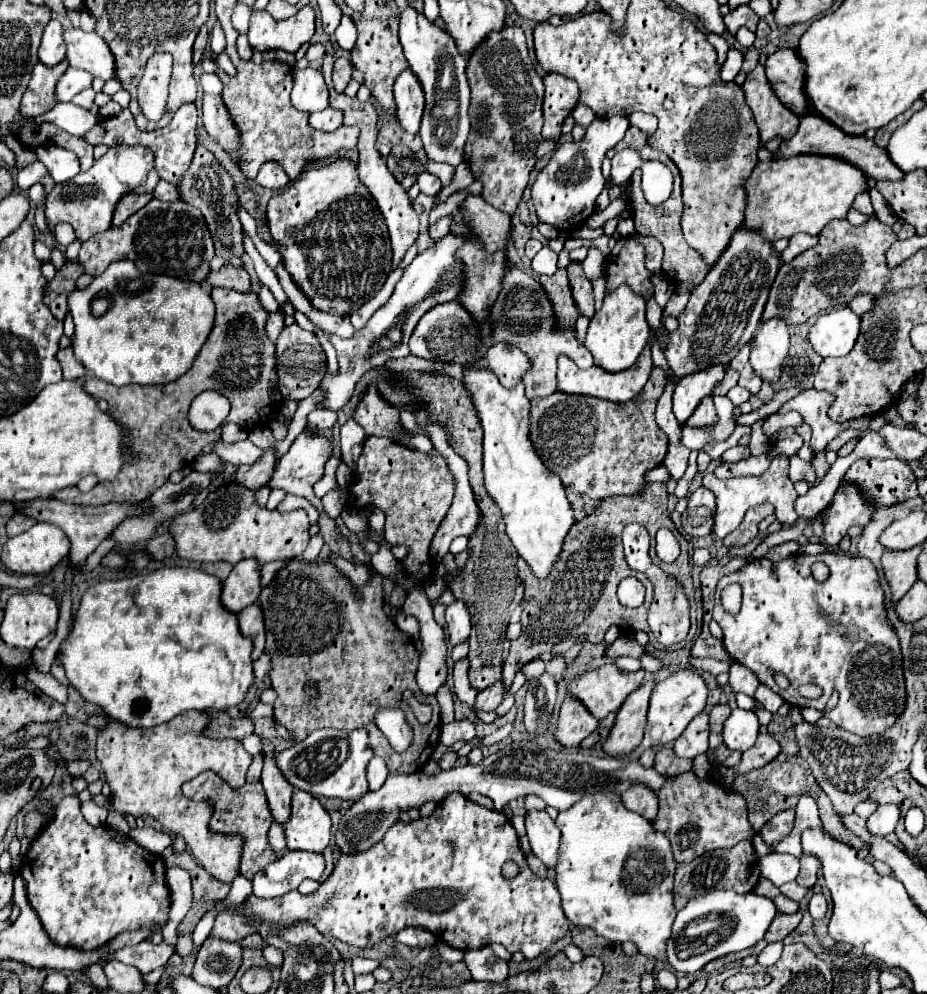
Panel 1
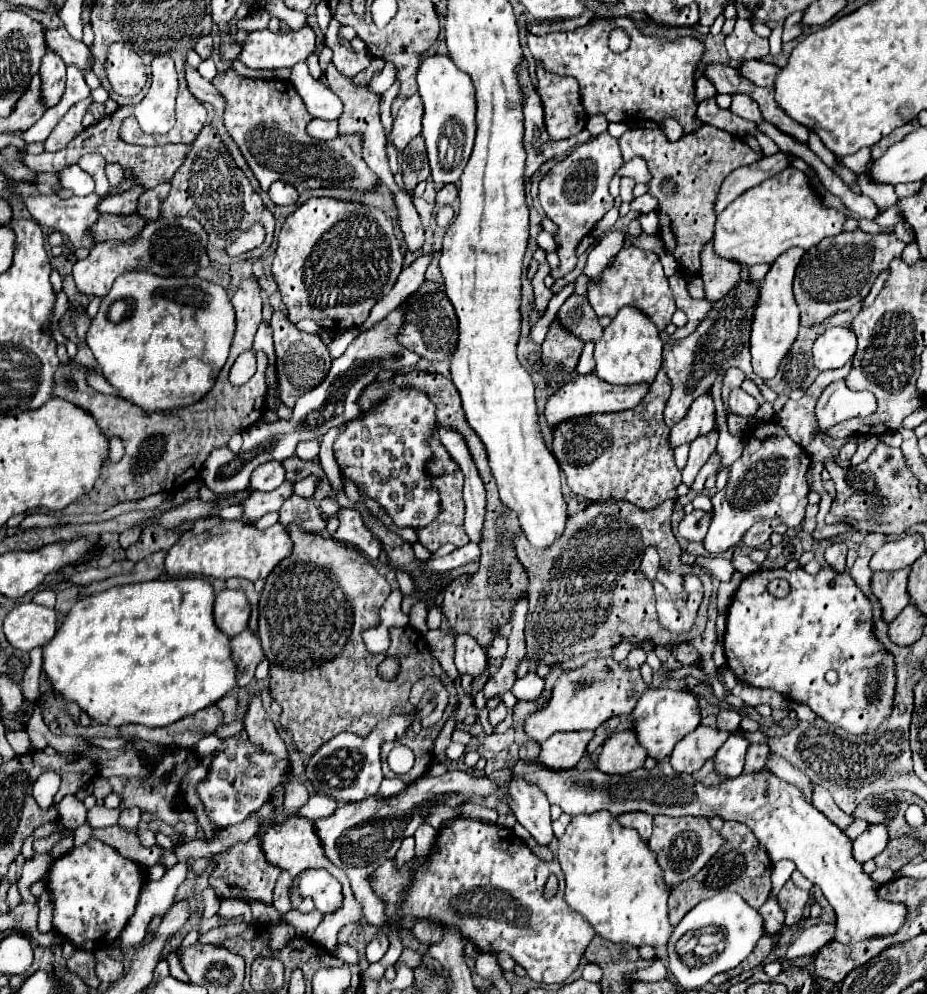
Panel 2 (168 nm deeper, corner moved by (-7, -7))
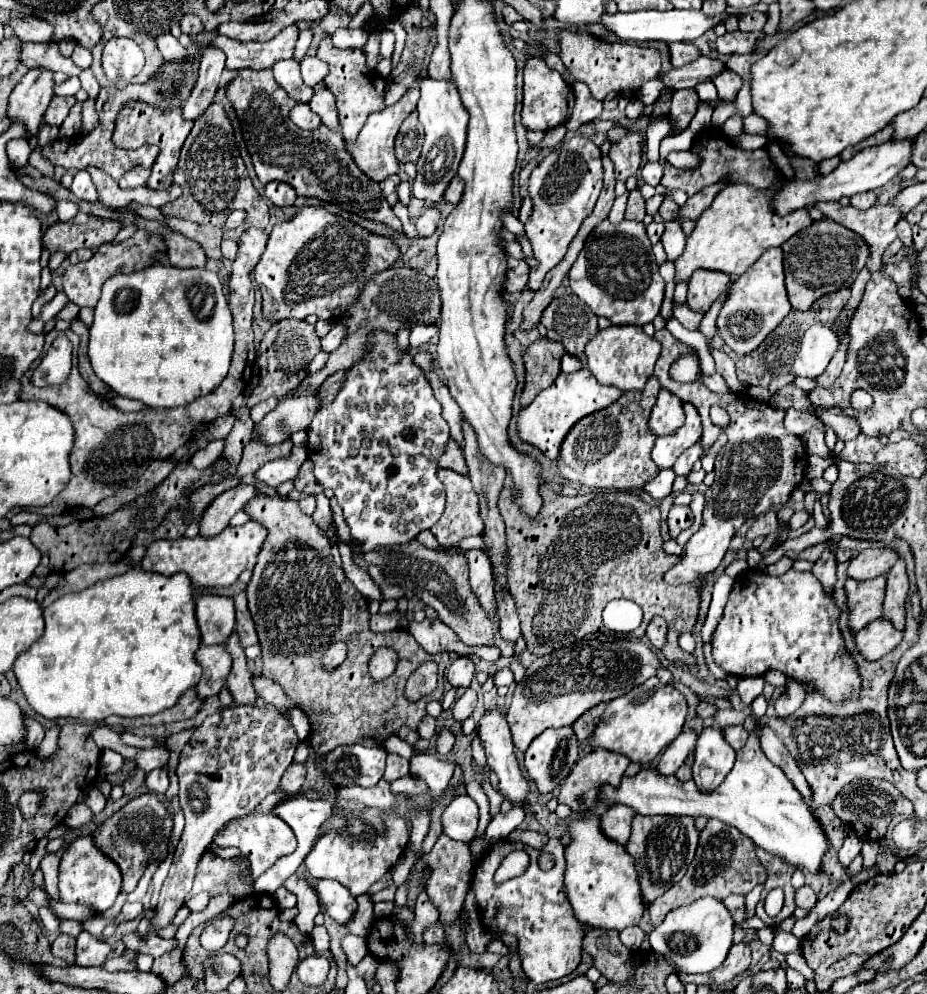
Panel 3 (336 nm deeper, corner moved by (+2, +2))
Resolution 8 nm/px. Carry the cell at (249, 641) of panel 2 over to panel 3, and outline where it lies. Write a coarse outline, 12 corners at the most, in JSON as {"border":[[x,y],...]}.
{"border":[[200,646],[200,700],[216,696],[232,666],[224,646]]}

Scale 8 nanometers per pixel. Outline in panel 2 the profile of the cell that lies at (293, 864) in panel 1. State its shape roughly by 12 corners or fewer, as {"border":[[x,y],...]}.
{"border":[[325,869],[303,871],[301,897],[321,913],[341,905],[341,883]]}

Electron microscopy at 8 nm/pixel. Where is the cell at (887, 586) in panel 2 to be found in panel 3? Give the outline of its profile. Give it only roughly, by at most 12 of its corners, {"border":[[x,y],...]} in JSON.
{"border":[[884,576],[844,584],[848,628],[880,618]]}

